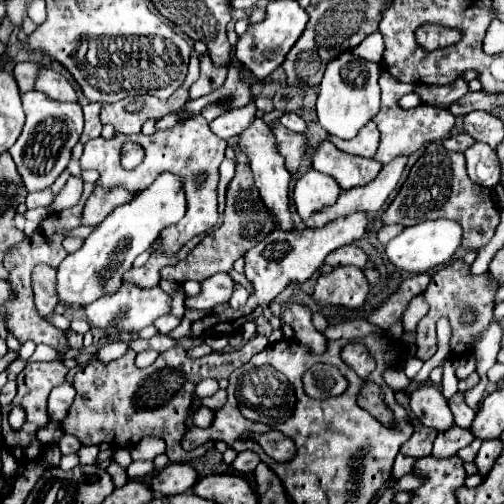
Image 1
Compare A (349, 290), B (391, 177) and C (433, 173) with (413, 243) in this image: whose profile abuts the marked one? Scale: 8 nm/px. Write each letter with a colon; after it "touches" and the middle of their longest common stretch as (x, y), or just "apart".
A: apart
B: apart
C: touches (442, 218)

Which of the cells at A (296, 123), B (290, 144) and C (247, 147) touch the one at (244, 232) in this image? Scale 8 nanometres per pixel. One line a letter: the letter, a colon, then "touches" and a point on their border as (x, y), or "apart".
A: apart
B: apart
C: touches (260, 195)

